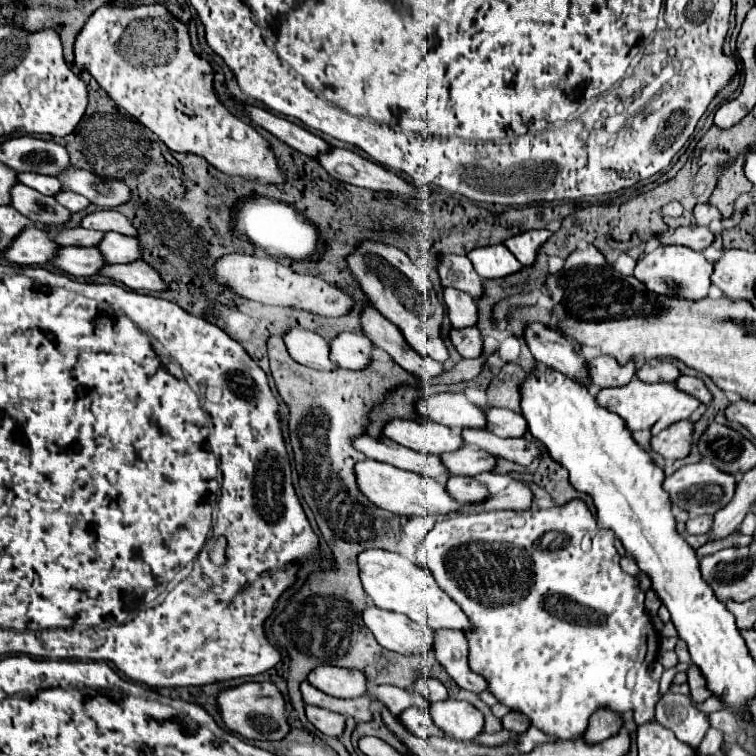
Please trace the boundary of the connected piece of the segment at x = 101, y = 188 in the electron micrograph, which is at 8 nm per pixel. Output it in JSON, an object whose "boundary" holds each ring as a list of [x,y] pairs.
{"boundary":[[[68,167],[62,175],[58,175],[64,189],[70,189],[74,193],[80,193],[88,197],[94,205],[102,209],[116,209],[130,201],[130,187],[126,187],[122,181],[102,179],[96,173]]]}

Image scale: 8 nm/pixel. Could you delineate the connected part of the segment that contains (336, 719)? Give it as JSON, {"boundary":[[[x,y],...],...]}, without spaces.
{"boundary":[[[306,705],[306,715],[310,719],[310,723],[322,731],[324,735],[332,735],[332,737],[340,737],[344,733],[346,727],[346,717],[322,707],[314,707],[314,705]]]}

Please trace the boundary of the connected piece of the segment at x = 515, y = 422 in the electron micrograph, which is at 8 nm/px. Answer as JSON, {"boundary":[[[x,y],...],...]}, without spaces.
{"boundary":[[[490,407],[484,413],[488,419],[488,431],[498,437],[524,437],[528,431],[526,419],[520,413],[498,407]]]}

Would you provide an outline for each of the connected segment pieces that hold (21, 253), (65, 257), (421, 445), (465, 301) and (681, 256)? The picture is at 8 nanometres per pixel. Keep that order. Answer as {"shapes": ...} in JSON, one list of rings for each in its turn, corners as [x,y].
{"shapes":[[[[34,225],[26,227],[2,255],[16,265],[44,265],[56,253],[60,245],[48,237],[46,231]]],[[[62,247],[58,249],[52,263],[74,277],[98,275],[98,269],[108,265],[96,247]]],[[[394,419],[386,425],[384,435],[404,447],[410,447],[422,453],[436,453],[436,455],[458,451],[464,445],[458,433],[434,421]]],[[[444,289],[444,301],[448,307],[448,317],[452,321],[452,325],[456,329],[464,329],[464,327],[474,327],[478,321],[478,305],[476,301],[462,291],[456,289]]],[[[662,245],[636,263],[634,277],[640,279],[646,287],[650,287],[652,293],[680,295],[690,301],[694,301],[694,299],[700,301],[702,297],[708,297],[708,289],[712,285],[712,281],[710,281],[712,271],[714,271],[714,265],[708,263],[702,253],[698,253],[690,247],[682,247],[682,245],[680,247],[678,245]]]]}

